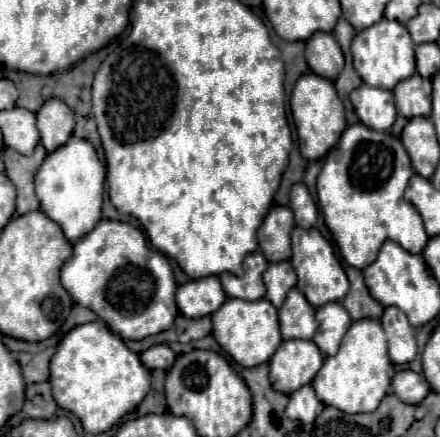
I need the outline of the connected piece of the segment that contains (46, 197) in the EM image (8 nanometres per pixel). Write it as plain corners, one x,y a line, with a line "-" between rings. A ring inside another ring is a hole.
76,135
70,137
62,149
46,155
46,161
38,167
34,175
36,197
40,201
42,211
62,227
64,237
74,243
82,235
86,235
94,225
102,219
102,195
104,195
104,177
106,169
98,161
98,155
88,139
80,139

